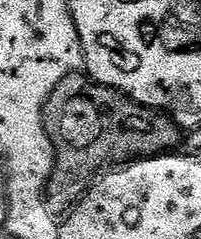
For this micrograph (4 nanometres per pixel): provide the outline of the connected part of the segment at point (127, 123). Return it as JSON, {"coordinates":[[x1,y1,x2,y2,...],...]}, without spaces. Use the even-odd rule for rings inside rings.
{"coordinates":[[82,72,72,73,60,80,60,84,56,84,42,109,42,119,54,149,54,167,50,177,46,179,44,193,48,212,55,216,62,216,73,210,79,198,107,168,117,168,140,158,153,158,177,151,184,142,183,127,177,126,169,114,141,106,140,103,133,102,127,94,101,86]]}

